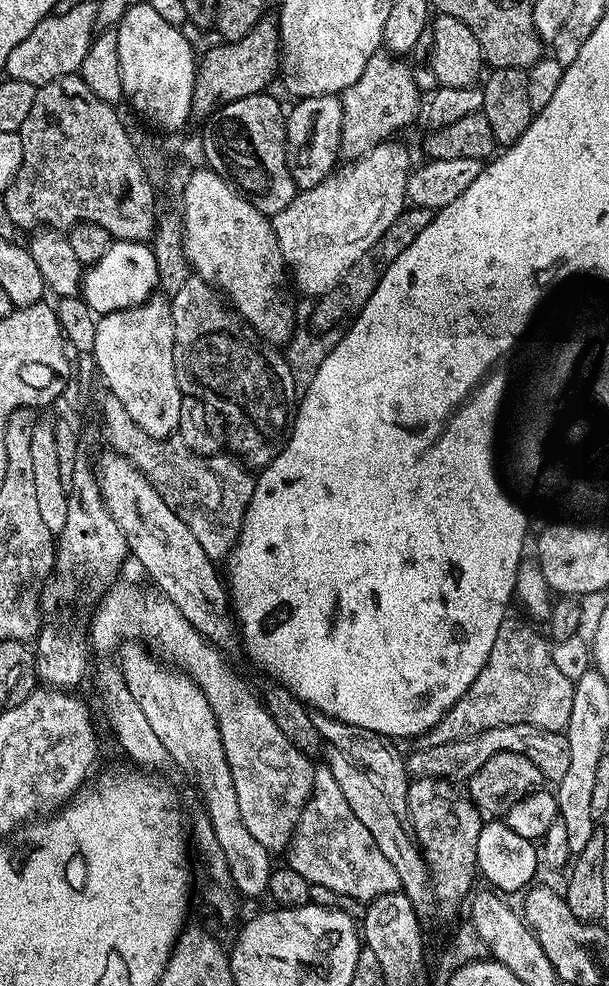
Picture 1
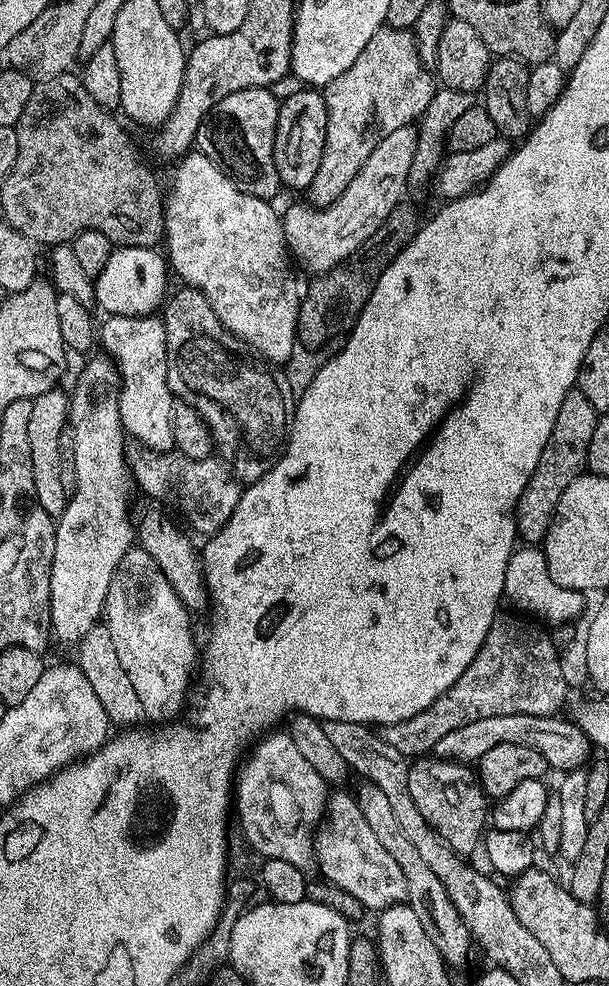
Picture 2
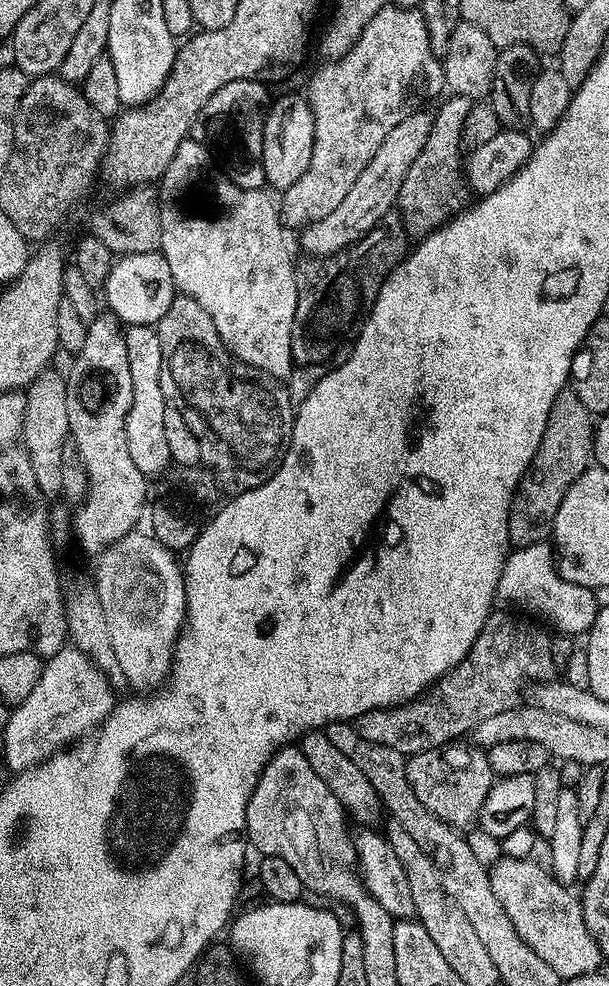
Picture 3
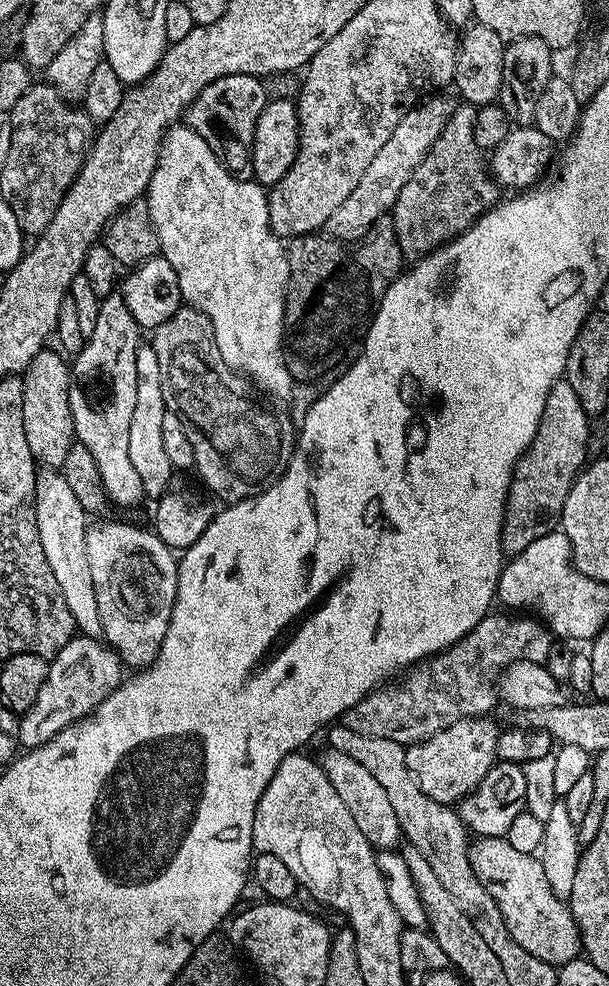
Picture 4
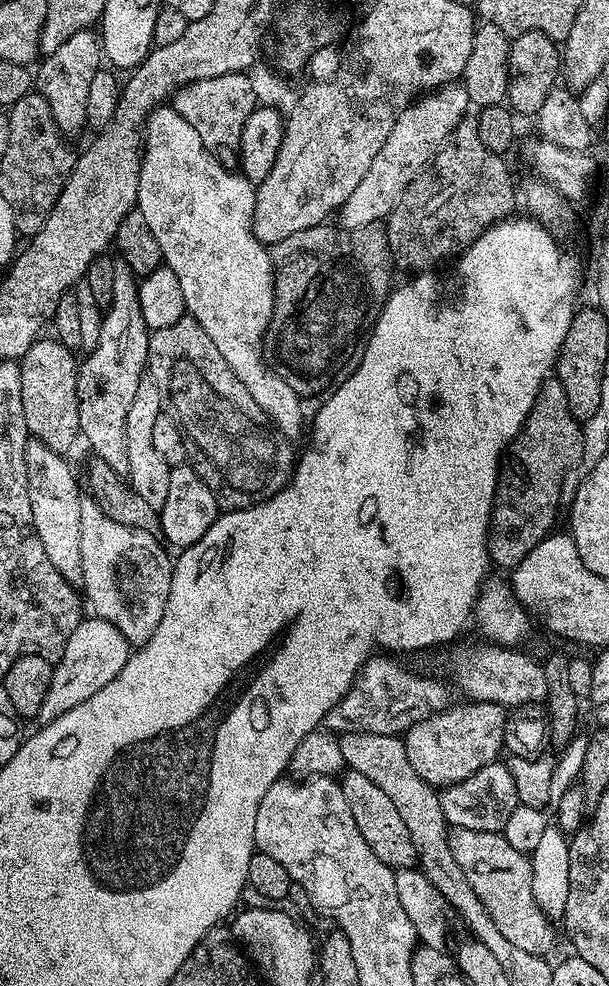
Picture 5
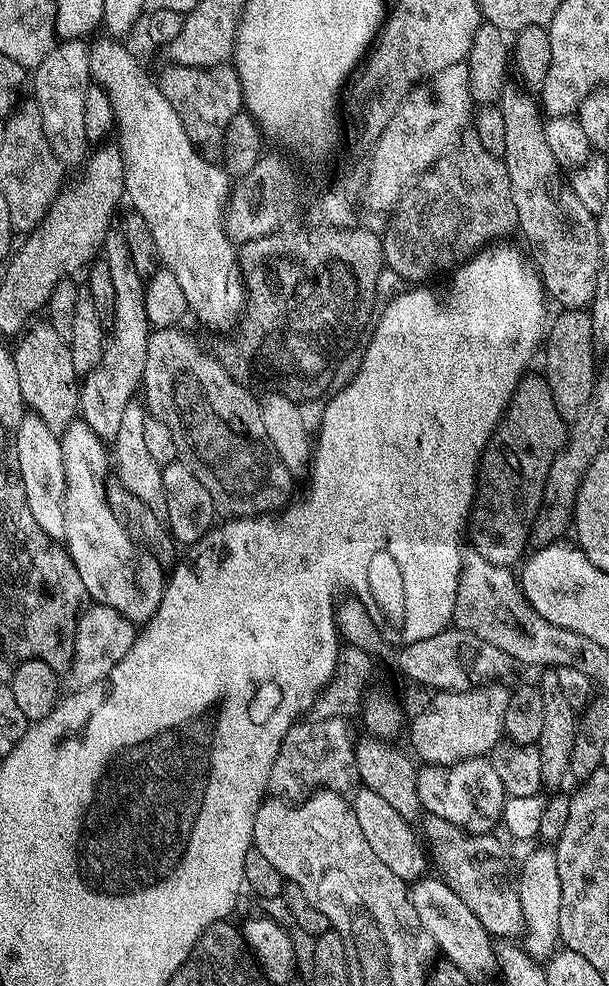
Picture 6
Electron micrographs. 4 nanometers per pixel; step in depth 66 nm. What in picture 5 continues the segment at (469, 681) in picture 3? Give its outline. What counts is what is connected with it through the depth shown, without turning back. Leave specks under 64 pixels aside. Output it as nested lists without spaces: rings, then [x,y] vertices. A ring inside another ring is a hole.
[[[373,654],[361,666],[352,689],[325,714],[323,727],[333,734],[369,732],[400,736],[435,712],[443,712],[449,707],[447,683],[444,685],[442,681],[423,676],[412,668],[403,668],[396,660],[399,659]]]

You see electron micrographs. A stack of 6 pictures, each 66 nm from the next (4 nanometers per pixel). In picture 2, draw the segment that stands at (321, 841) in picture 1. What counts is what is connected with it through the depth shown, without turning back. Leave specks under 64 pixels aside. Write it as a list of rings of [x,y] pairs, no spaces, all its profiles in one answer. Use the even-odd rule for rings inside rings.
[[[336,790],[329,795],[326,811],[322,817],[322,823],[314,832],[314,864],[327,883],[338,886],[342,890],[346,890],[346,894],[354,894],[354,898],[358,898],[358,902],[362,902],[365,910],[381,910],[392,907],[395,904],[405,903],[408,899],[408,891],[406,890],[406,878],[402,874],[402,869],[398,867],[398,862],[394,862],[392,857],[382,842],[378,842],[374,830],[370,830],[370,825],[366,822],[366,817],[362,815],[362,810],[358,810],[358,802],[355,795],[351,791],[340,792],[344,790]]]

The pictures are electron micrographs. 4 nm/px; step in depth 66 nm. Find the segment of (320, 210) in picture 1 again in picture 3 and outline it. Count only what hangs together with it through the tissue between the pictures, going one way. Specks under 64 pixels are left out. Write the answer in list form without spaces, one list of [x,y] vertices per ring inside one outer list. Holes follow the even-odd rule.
[[[421,110],[410,114],[410,118],[398,122],[398,126],[394,126],[394,130],[386,134],[386,142],[378,146],[378,154],[370,158],[370,166],[366,166],[366,170],[358,174],[358,182],[350,186],[350,194],[342,198],[340,205],[331,214],[326,214],[326,218],[304,225],[299,233],[300,244],[308,251],[305,253],[309,257],[332,256],[335,252],[349,248],[351,244],[355,244],[357,240],[362,239],[364,235],[377,227],[380,219],[387,212],[393,211],[396,195],[400,193],[402,186],[402,178],[406,178],[406,170],[410,170],[414,158],[422,154],[422,146],[426,146],[432,118],[431,111]]]

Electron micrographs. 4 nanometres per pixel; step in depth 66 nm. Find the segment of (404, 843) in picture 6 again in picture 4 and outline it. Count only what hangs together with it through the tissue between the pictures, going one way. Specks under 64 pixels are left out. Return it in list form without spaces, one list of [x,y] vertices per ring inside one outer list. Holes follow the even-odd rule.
[[[325,747],[323,751],[318,756],[320,769],[326,774],[326,778],[330,778],[330,786],[338,790],[338,798],[342,798],[346,810],[350,810],[358,830],[366,834],[366,842],[370,842],[376,850],[395,849],[396,843],[401,843],[402,833],[386,790],[374,778],[374,774],[370,774],[370,770],[366,770],[366,766],[361,766],[355,758],[350,758],[350,754],[329,747]]]

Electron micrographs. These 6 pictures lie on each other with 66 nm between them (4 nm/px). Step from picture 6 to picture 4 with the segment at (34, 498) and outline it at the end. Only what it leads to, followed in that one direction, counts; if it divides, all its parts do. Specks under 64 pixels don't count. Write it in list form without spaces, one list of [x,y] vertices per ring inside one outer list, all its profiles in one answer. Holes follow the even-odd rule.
[[[41,467],[36,473],[36,521],[38,522],[38,538],[42,542],[42,554],[46,554],[46,562],[50,562],[50,570],[58,581],[58,590],[62,590],[62,598],[66,598],[66,606],[70,614],[74,614],[77,629],[83,635],[99,637],[104,631],[102,618],[98,618],[98,598],[94,598],[94,578],[90,578],[90,561],[86,555],[86,534],[89,525],[84,524],[85,510],[79,505],[77,495],[70,490],[70,485],[60,470]]]

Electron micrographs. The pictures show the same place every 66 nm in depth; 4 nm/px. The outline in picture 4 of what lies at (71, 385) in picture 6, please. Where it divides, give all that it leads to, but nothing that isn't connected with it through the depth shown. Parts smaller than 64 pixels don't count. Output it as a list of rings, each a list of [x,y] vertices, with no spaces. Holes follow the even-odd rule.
[[[45,350],[34,354],[30,366],[22,373],[22,430],[26,430],[26,443],[37,465],[60,470],[74,443],[76,431],[70,414],[72,369],[69,361],[64,361],[65,357],[56,352]]]

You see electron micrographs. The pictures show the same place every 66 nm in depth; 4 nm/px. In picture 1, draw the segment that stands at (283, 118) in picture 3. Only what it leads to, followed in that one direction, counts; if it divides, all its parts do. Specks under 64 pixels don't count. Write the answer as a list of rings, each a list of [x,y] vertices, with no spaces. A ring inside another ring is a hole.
[[[334,95],[305,96],[297,99],[295,103],[292,109],[287,109],[284,121],[286,166],[290,170],[290,178],[294,178],[297,189],[303,190],[321,184],[337,167],[342,102],[339,95]]]

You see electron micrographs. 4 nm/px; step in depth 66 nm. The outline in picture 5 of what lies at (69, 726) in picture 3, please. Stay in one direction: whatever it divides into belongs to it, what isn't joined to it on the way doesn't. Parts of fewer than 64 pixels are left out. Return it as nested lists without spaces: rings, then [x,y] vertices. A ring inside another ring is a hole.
[[[99,618],[91,619],[81,619],[80,625],[66,642],[66,650],[55,661],[52,685],[50,690],[46,690],[46,702],[42,702],[39,714],[41,721],[47,722],[66,714],[66,710],[74,710],[74,706],[79,706],[86,702],[86,698],[98,694],[98,690],[102,690],[106,682],[114,682],[114,678],[122,674],[122,666],[126,666],[130,655],[128,639],[110,622]]]

